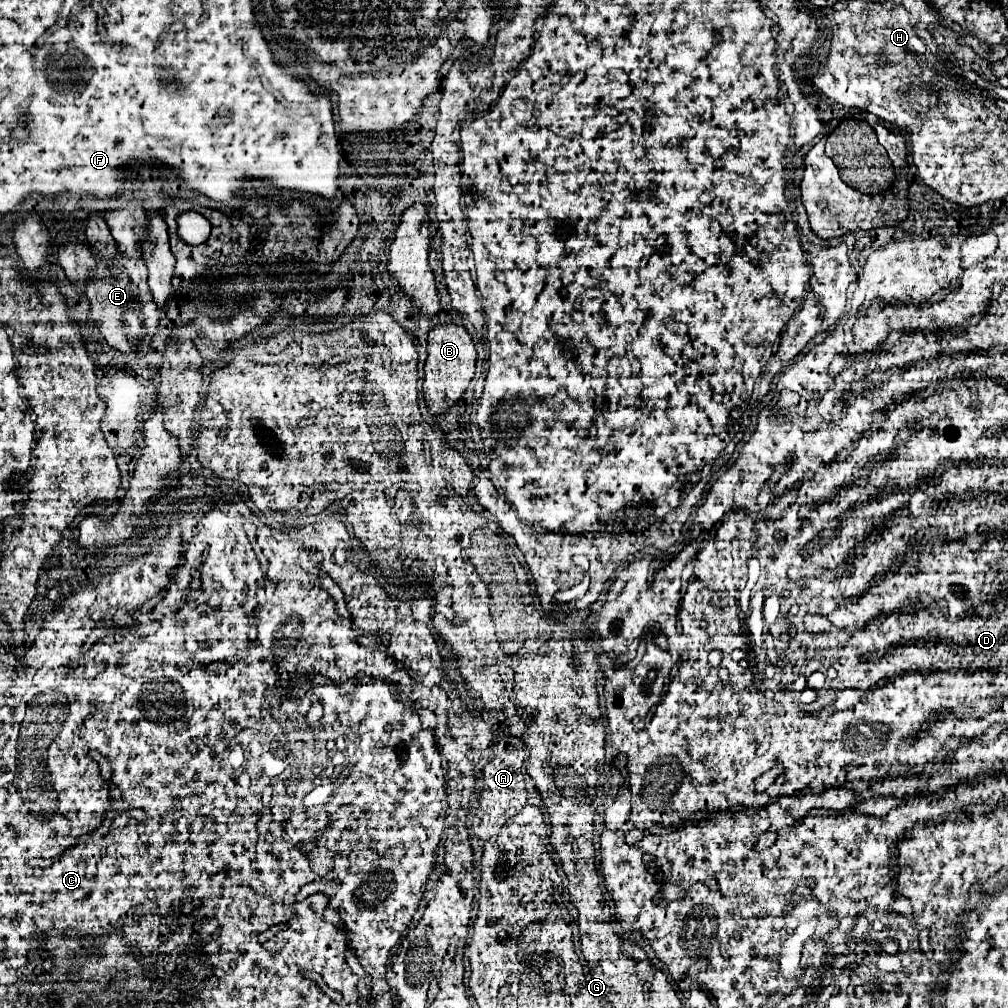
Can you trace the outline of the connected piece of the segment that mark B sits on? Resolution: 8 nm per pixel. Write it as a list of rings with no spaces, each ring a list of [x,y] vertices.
[[[439,323],[429,331],[429,355],[425,361],[425,381],[423,393],[429,405],[429,413],[437,415],[447,411],[455,401],[459,401],[475,373],[475,343],[463,325]]]

